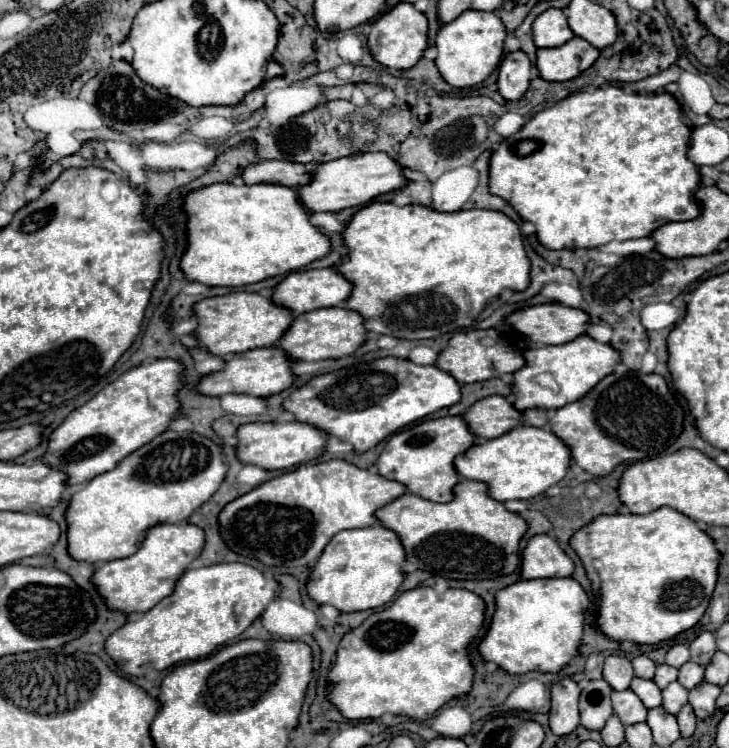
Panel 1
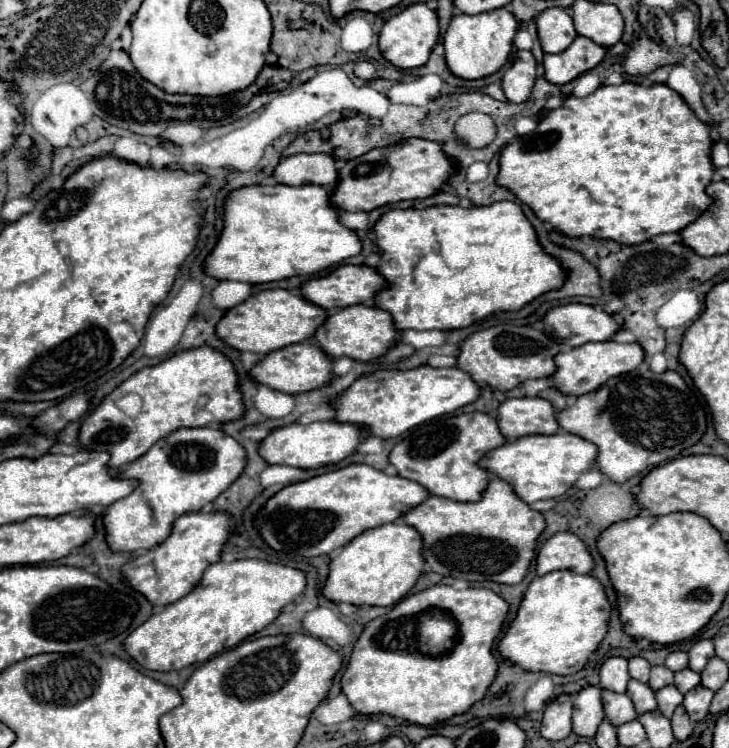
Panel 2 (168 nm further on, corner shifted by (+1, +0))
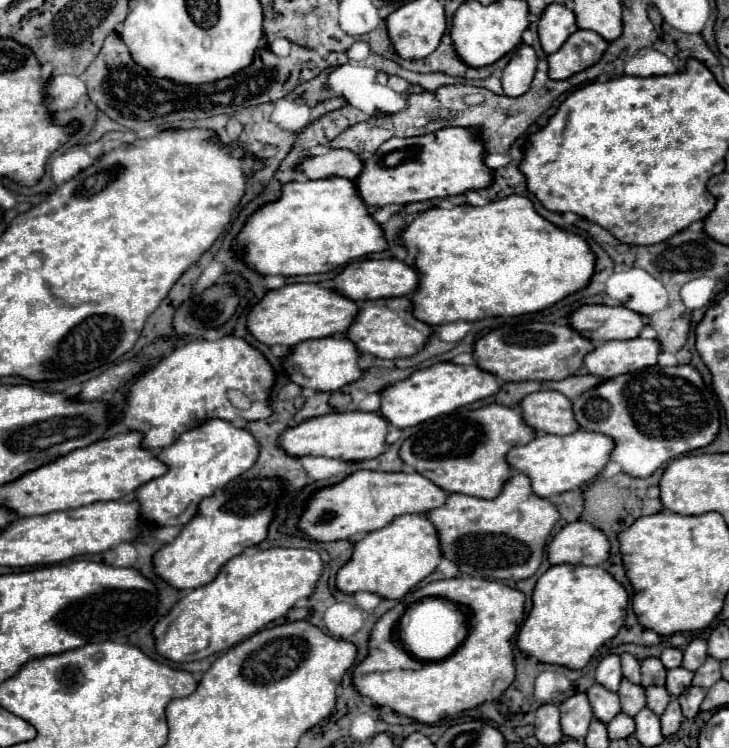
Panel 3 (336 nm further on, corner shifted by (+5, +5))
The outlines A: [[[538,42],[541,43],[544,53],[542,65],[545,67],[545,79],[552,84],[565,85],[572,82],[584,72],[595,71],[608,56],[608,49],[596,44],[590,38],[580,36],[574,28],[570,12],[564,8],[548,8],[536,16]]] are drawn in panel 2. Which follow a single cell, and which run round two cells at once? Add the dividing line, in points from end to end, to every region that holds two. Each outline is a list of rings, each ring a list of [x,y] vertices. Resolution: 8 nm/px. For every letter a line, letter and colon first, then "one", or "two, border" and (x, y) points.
A: two, border (578, 35), (561, 51), (544, 53)

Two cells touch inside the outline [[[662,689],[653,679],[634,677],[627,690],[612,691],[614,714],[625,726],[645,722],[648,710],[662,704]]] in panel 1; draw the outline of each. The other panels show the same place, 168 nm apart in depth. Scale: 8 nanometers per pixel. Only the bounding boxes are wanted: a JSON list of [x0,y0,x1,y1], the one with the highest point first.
[[629,677,662,709],[611,690,649,726]]

